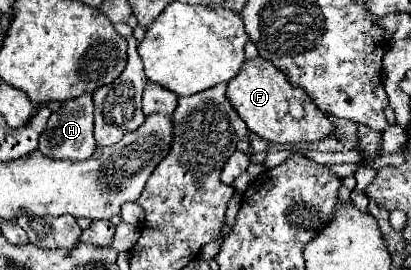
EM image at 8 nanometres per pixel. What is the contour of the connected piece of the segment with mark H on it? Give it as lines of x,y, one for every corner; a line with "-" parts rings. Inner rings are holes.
81,95
61,103
61,109
49,117
49,123
39,139
39,151
49,159
89,159
95,151
93,139
93,99

